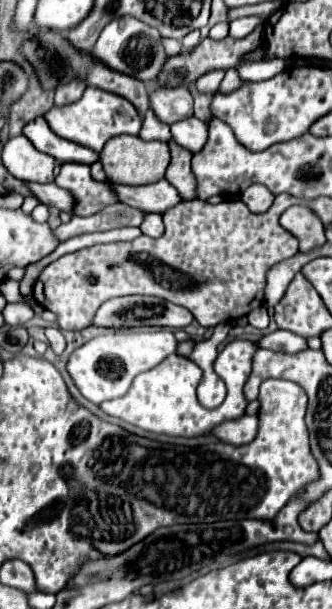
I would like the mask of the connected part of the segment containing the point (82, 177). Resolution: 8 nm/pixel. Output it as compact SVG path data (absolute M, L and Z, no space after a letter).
M63 163L59 175L55 177L55 183L73 193L77 201L75 215L81 217L93 215L103 207L107 207L109 203L117 201L109 183L93 181L89 167L83 163Z

